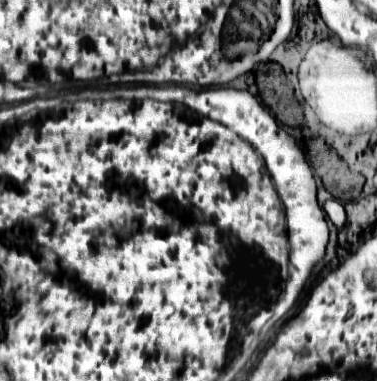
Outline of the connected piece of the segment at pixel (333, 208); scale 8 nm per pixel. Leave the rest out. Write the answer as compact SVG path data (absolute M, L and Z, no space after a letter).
M327 200L327 202L325 202L325 206L323 206L323 210L327 212L329 220L331 220L339 230L345 226L347 216L345 216L345 208L343 208L343 204L341 204L341 202L337 202L337 200Z

